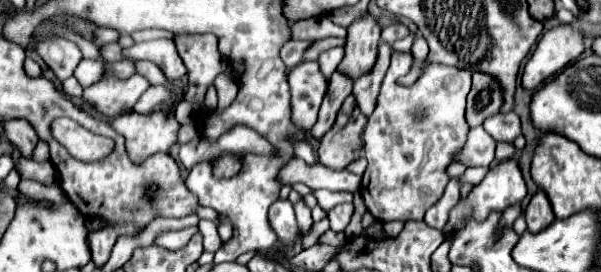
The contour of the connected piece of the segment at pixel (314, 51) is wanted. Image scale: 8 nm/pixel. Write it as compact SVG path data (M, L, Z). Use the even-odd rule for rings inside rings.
M341 38L315 40L315 42L307 48L307 52L303 54L303 60L317 60L321 52L325 52L325 50L329 50L329 48L333 48L333 46L343 46L343 44L345 44L345 40L341 40Z

